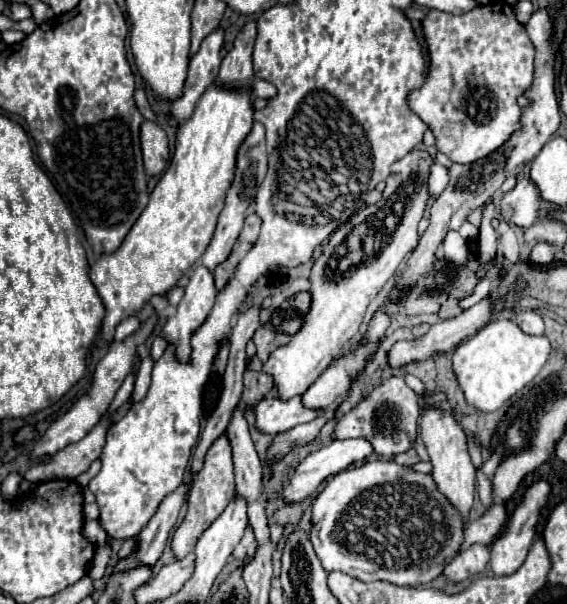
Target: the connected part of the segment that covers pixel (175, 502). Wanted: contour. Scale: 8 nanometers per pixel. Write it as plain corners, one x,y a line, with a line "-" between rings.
181,484
175,492
171,492
159,506
157,514
151,518
151,522
139,532
137,538
137,548
123,558
121,562
117,562
115,572
129,572
137,566
155,566
155,562
159,560
159,556
163,554
165,542
167,542
167,532
171,532
171,528
175,526
179,508
183,504
187,486

